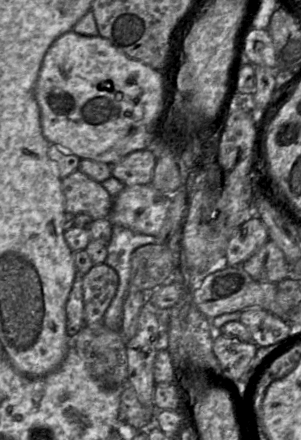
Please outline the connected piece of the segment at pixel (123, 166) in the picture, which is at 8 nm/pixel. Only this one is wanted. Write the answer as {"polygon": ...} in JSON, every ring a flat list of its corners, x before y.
{"polygon":[[149,149,134,151,118,163,111,165,112,176,125,186,151,184,156,165,154,153]]}

